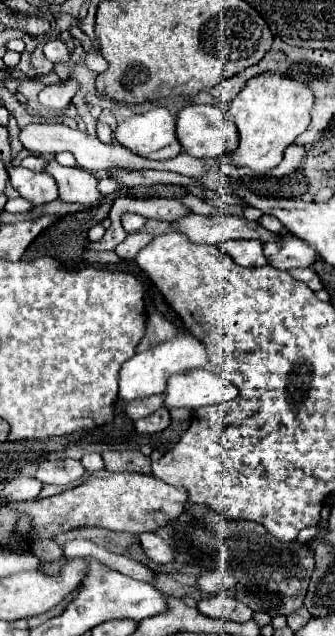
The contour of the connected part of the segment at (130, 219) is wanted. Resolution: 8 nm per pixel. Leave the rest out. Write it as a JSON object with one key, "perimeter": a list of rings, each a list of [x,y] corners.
{"perimeter":[[[123,214],[121,216],[121,226],[125,228],[125,232],[137,232],[141,230],[145,224],[145,218],[139,214]]]}

